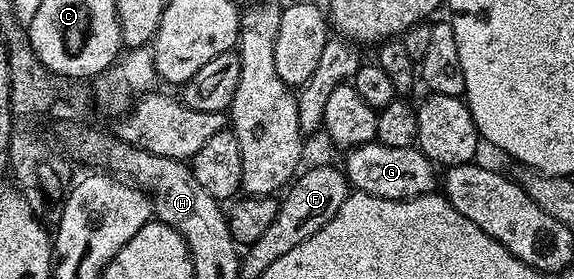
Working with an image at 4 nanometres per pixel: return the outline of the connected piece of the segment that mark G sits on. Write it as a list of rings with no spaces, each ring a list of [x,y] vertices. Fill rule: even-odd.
[[[373,141],[348,149],[344,156],[346,158],[343,171],[346,180],[358,192],[388,200],[404,200],[428,195],[436,189],[434,188],[436,165],[415,146],[391,147]]]

